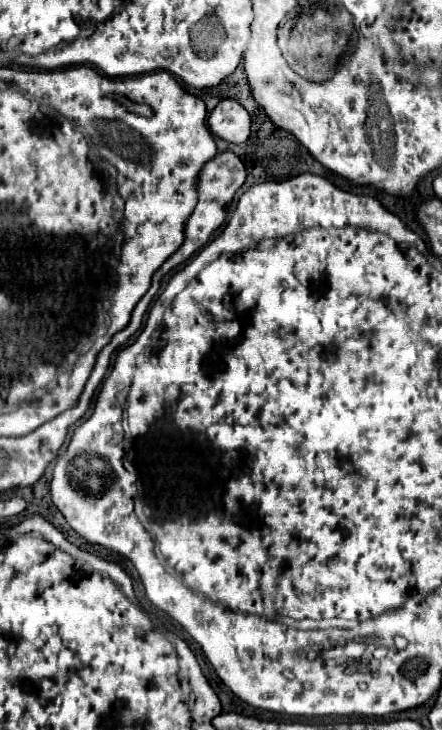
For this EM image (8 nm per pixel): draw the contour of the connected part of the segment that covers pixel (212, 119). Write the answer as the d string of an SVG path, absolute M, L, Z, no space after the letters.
M223 99L211 111L207 123L217 137L229 143L245 143L251 135L251 115L235 99Z

